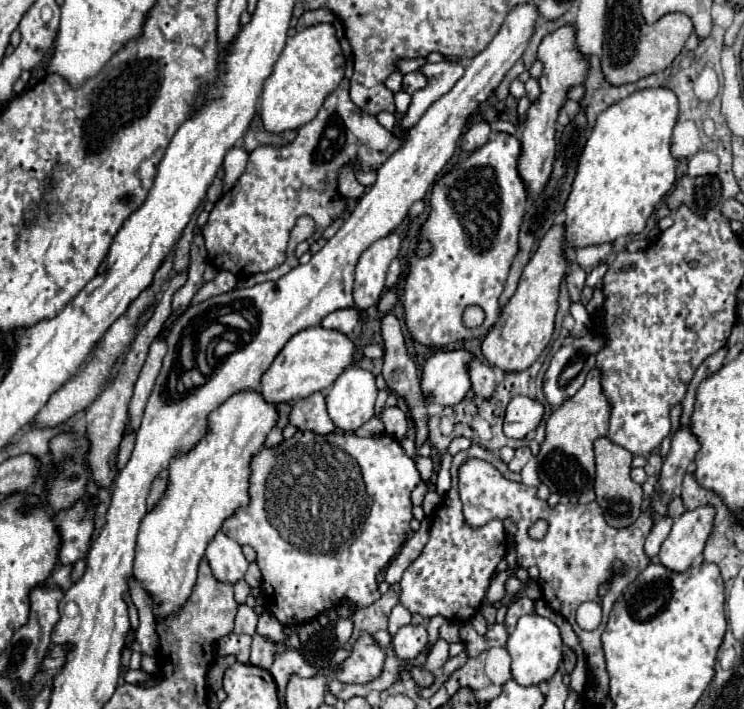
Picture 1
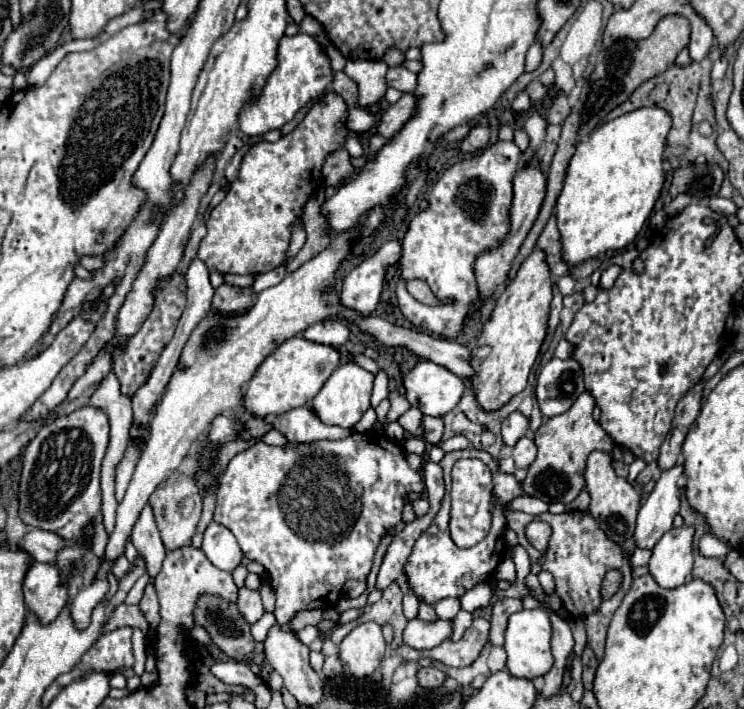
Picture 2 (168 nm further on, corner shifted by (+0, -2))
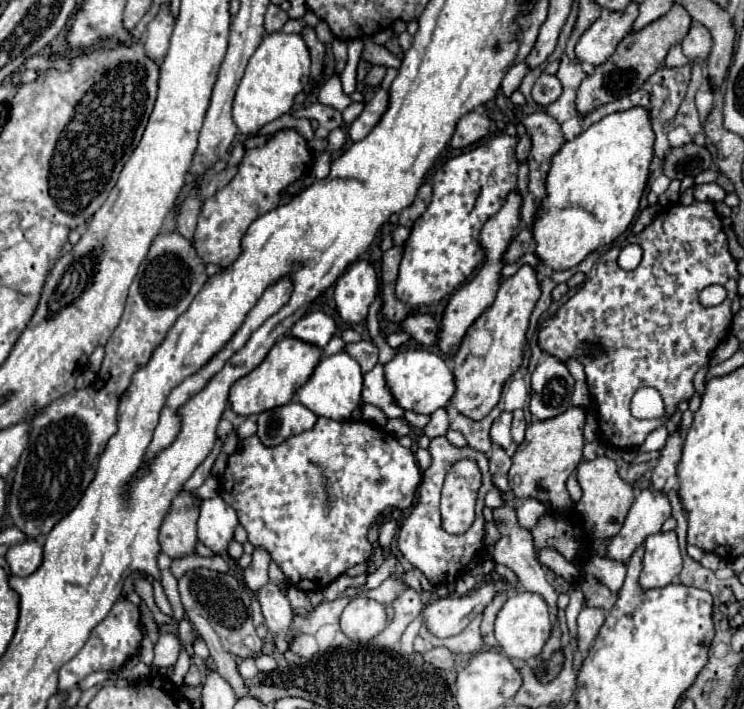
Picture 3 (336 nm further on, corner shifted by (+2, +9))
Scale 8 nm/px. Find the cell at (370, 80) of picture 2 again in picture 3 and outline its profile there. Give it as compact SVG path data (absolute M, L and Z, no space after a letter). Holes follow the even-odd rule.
M351 103L345 111L343 111L343 121L349 125L349 123L353 123L359 115L361 115L361 111L365 109L365 103Z

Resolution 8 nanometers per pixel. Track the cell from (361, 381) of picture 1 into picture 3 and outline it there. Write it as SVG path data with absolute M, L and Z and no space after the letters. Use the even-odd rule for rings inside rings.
M337 353L321 359L321 363L315 367L309 381L297 389L295 399L319 417L347 421L351 417L351 411L359 405L361 389L363 389L363 373L359 363L349 353Z

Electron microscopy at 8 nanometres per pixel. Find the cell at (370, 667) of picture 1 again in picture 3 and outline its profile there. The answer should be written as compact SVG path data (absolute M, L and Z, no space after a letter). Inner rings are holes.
M353 599L341 615L341 631L351 641L371 641L387 625L385 607L373 599Z

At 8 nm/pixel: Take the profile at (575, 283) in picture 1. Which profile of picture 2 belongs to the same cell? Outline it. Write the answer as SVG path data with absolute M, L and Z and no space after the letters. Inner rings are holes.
M551 214L551 218L547 220L543 232L539 234L539 240L537 240L537 248L545 252L545 260L547 260L547 266L551 270L553 276L563 276L563 274L569 274L569 266L563 262L561 258L561 244L559 244L559 230L555 226L555 216Z

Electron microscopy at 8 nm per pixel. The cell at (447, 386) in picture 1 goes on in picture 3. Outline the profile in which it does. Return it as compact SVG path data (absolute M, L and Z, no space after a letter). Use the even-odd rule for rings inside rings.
M411 349L411 351L397 351L397 355L385 365L385 379L387 385L395 397L395 401L409 411L415 413L427 413L441 409L447 405L447 401L455 395L455 375L445 365L445 361L425 349Z

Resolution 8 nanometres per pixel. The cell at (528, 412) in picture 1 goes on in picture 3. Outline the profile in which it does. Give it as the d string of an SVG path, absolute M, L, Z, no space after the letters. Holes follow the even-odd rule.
M503 411L495 421L493 421L493 427L491 427L491 439L501 445L503 449L509 449L513 445L513 439L511 439L511 419L513 419L513 413L509 411Z

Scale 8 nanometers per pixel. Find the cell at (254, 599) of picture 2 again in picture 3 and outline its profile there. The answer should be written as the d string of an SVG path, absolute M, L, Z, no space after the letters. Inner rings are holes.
M255 549L253 563L243 571L243 581L253 593L259 593L259 589L267 585L269 581L267 567L269 567L269 553L265 553L263 549Z

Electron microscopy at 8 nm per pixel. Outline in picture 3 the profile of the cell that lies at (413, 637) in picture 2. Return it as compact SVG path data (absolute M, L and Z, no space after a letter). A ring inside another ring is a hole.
M505 581L483 583L479 589L471 591L465 597L449 595L435 603L429 603L423 611L423 623L427 625L429 633L435 637L453 637L459 635L471 619L485 609L485 605L495 597L497 589L507 589Z

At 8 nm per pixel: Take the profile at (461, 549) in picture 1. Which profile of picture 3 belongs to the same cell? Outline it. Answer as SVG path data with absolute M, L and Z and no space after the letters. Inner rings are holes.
M435 437L429 445L429 453L431 453L433 465L427 471L423 471L423 479L421 479L421 485L419 485L419 499L413 505L409 517L401 523L397 545L399 545L401 555L415 569L419 569L431 581L431 585L443 585L443 583L455 583L457 579L461 579L467 573L469 563L483 555L483 549L485 549L485 517L483 517L485 503L483 503L483 499L485 499L487 491L491 491L495 485L493 485L493 479L491 479L491 473L489 473L487 455L477 451L477 449L471 449L471 447L461 447L459 449L459 447L453 447L445 437ZM465 457L473 457L481 465L481 473L483 473L481 501L477 501L477 521L471 525L471 529L467 533L469 537L453 537L441 527L439 497L441 497L441 487L443 487L443 479L445 479L447 471L451 469L451 465L455 461L465 459Z

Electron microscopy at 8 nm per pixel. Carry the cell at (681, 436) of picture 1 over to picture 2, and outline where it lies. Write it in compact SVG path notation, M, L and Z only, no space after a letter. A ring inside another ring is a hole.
M683 466L665 470L657 480L653 492L637 514L635 546L651 550L655 542L673 528L673 518L679 514L679 488L677 478L683 474Z

